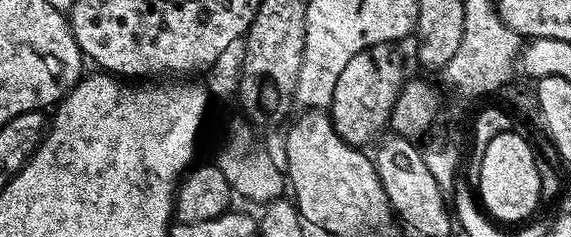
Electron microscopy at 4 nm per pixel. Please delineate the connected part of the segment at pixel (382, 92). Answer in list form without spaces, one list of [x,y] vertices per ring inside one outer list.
[[[391,43],[373,44],[354,54],[342,74],[338,74],[338,82],[334,82],[334,98],[328,113],[335,132],[352,147],[365,147],[391,121],[396,95],[406,79],[404,64],[392,47]]]

